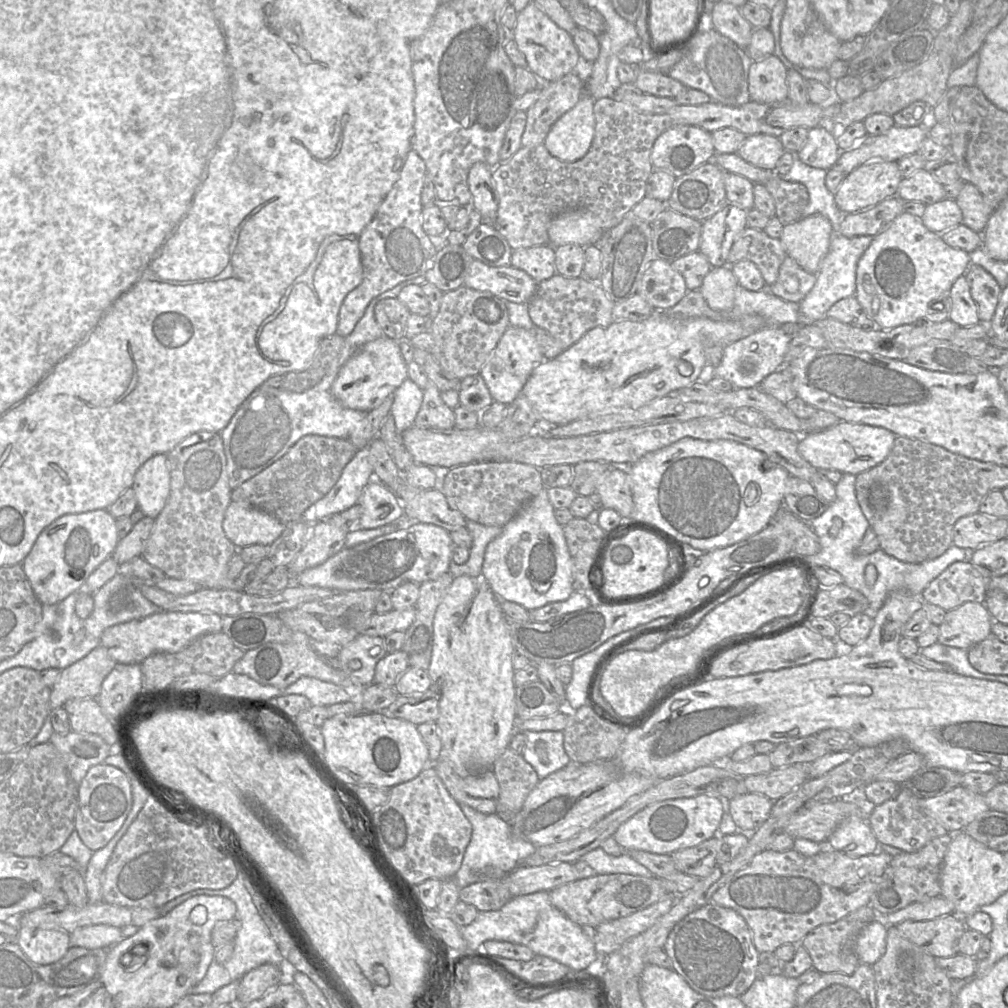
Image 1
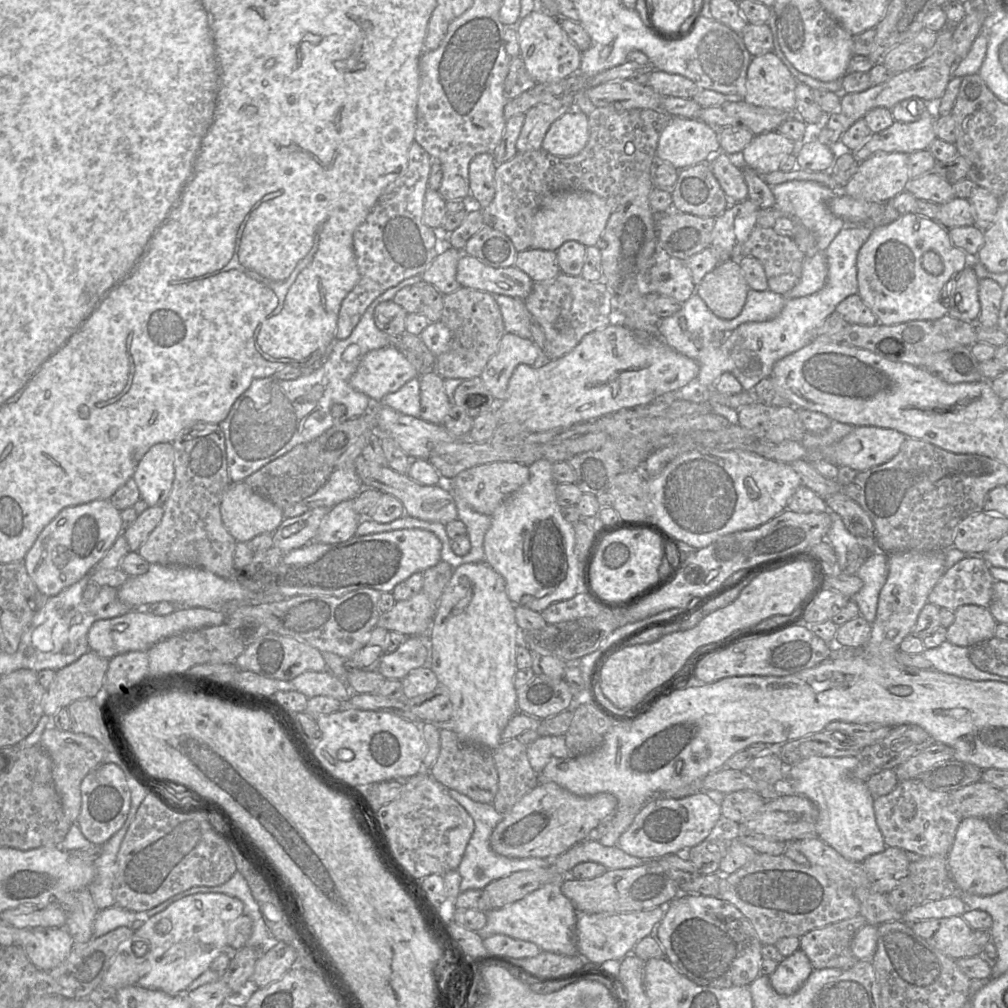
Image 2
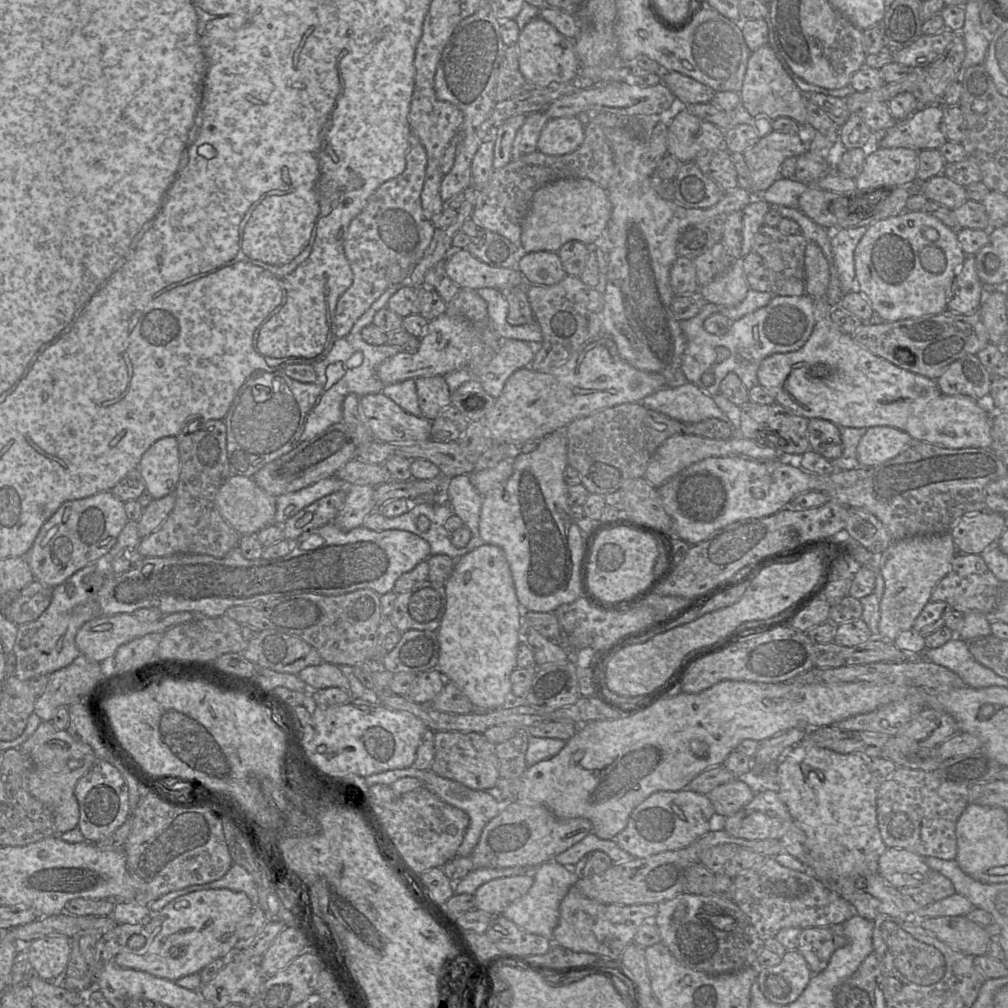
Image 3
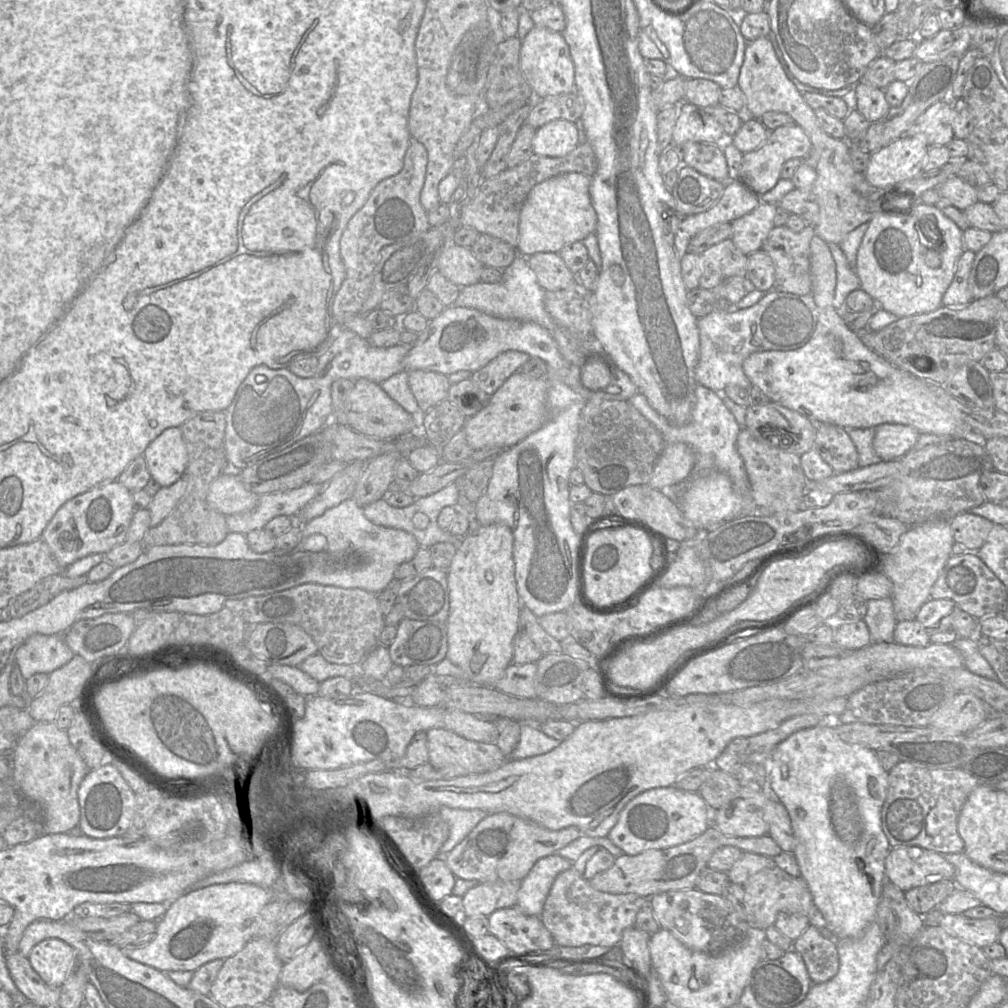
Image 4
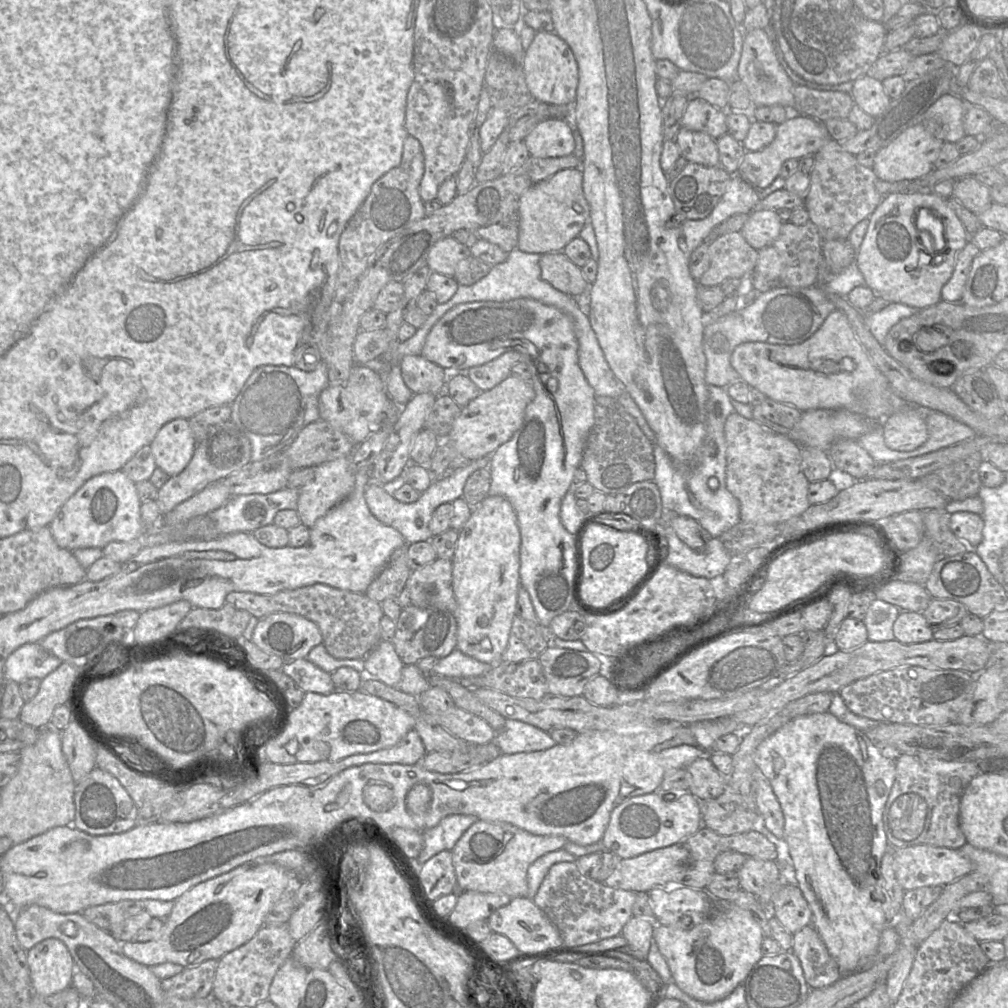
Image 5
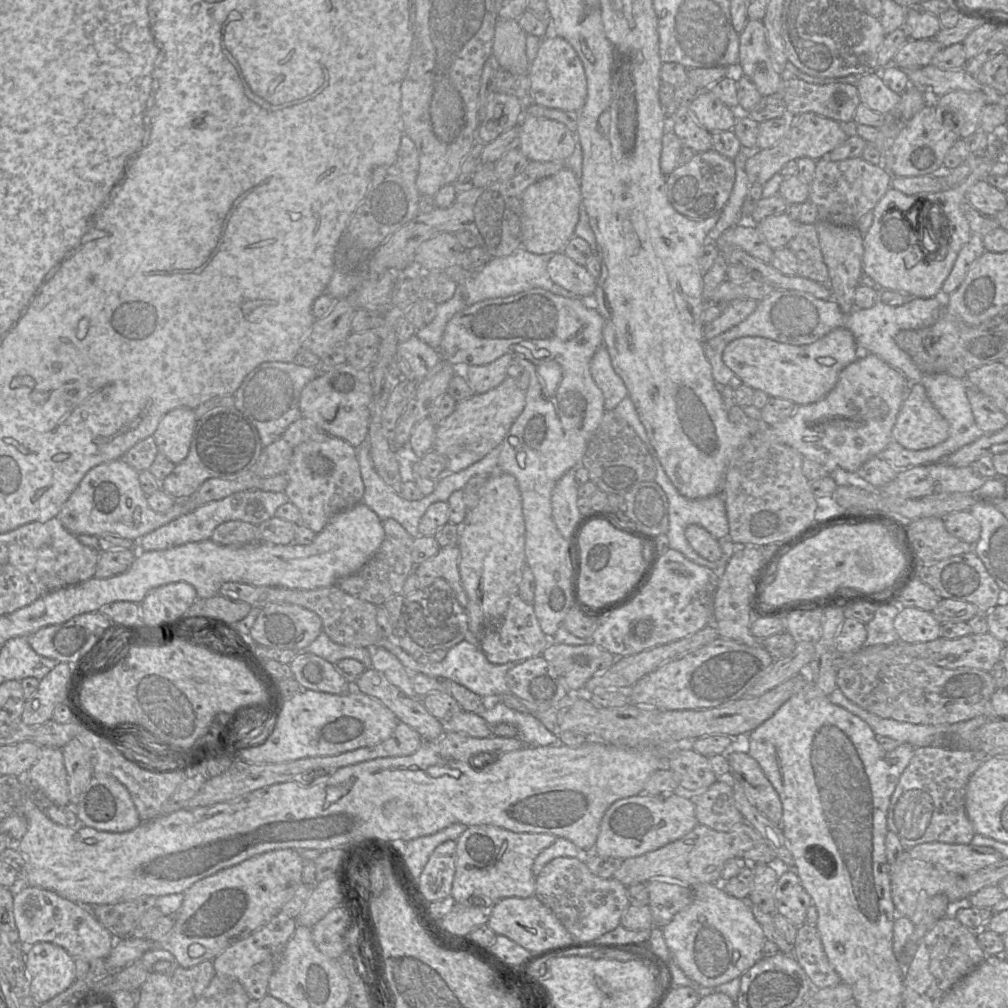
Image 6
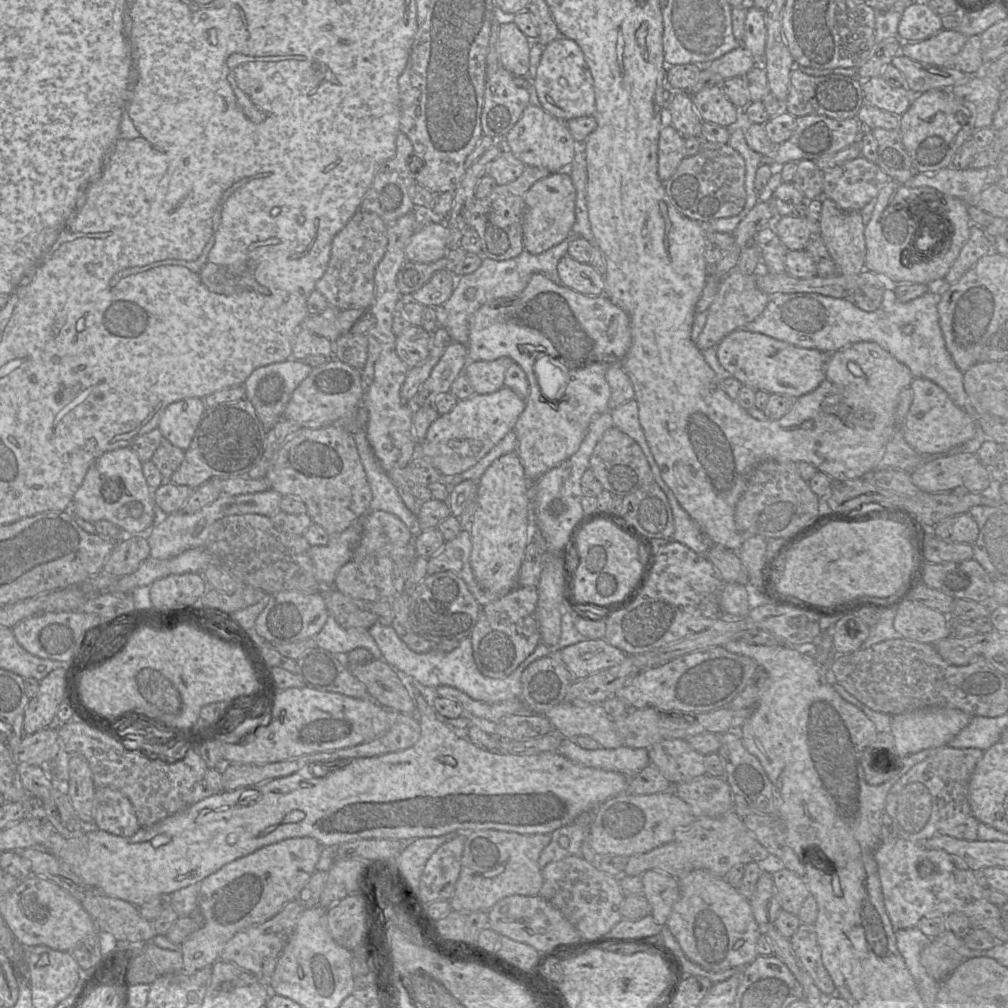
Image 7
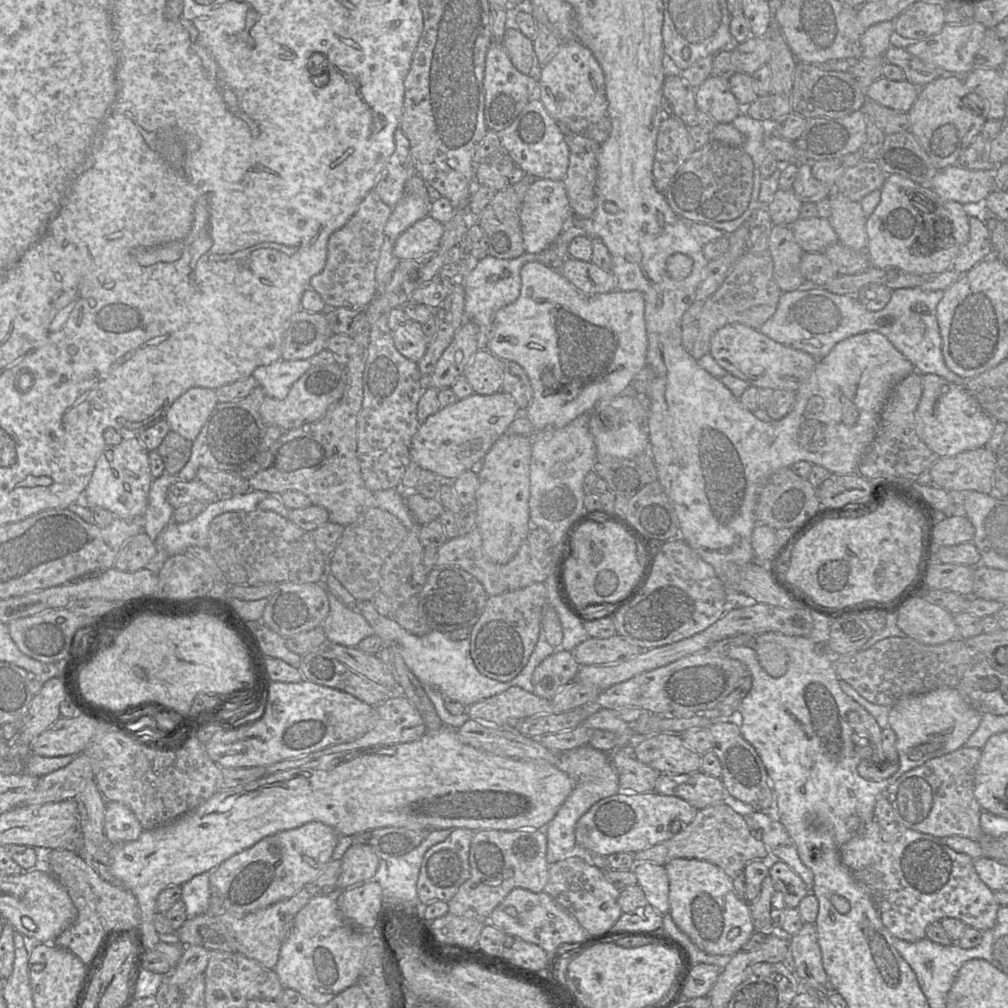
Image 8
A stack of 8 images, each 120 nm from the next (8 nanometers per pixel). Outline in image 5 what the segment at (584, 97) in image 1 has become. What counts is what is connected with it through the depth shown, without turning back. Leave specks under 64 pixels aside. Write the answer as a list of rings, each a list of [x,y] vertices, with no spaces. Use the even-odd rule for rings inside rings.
[[[565,118],[541,120],[524,142],[535,158],[564,157],[574,154],[575,149],[573,131]]]

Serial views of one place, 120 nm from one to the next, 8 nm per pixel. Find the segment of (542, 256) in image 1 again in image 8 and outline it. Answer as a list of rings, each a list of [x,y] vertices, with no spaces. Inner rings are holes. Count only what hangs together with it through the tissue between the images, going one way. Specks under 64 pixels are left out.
[[[568,257],[560,273],[577,289],[586,294],[608,293],[616,290],[611,270],[605,270],[591,261]]]

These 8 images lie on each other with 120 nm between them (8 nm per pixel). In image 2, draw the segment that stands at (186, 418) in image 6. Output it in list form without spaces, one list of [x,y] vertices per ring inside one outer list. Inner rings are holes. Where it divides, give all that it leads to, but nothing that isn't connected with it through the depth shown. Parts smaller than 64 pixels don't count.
[[[160,442],[151,446],[139,461],[132,478],[140,498],[148,507],[162,506],[170,495],[175,478],[172,443]]]

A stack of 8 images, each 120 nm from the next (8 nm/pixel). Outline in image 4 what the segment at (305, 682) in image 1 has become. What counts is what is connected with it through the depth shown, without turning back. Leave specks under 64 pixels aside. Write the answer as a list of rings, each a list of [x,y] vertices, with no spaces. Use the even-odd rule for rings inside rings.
[[[319,652],[309,656],[298,667],[320,683],[336,676],[345,677],[350,681],[355,677],[364,676],[361,663],[352,665],[330,663]]]

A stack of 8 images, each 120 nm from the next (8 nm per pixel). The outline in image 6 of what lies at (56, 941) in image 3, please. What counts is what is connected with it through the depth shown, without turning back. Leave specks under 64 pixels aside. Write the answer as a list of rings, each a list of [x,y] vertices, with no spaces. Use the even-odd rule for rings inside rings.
[[[51,942],[21,944],[26,958],[31,996],[36,1004],[43,1004],[65,991],[76,980],[75,959],[64,948]]]

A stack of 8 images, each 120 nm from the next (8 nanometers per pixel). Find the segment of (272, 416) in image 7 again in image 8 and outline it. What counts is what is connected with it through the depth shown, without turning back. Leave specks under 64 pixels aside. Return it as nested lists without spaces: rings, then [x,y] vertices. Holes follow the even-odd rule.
[[[279,358],[269,365],[257,367],[251,376],[263,388],[265,396],[282,400],[288,395],[291,386],[312,366],[308,359]]]

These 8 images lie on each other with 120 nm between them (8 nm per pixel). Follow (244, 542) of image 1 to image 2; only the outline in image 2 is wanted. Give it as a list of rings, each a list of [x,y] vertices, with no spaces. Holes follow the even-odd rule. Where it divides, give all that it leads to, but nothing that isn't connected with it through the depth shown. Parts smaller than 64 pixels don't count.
[[[244,481],[230,483],[223,494],[220,512],[225,528],[237,542],[246,543],[255,536],[264,533],[273,534],[284,520],[282,510],[279,507],[253,492]]]

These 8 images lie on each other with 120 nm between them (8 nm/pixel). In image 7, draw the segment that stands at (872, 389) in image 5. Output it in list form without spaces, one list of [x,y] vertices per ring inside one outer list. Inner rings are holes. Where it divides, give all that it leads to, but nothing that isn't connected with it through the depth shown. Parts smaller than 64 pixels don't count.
[[[737,329],[717,344],[721,366],[743,386],[769,394],[784,394],[798,398],[815,390],[825,378],[830,354],[817,349],[800,348],[768,335]]]

